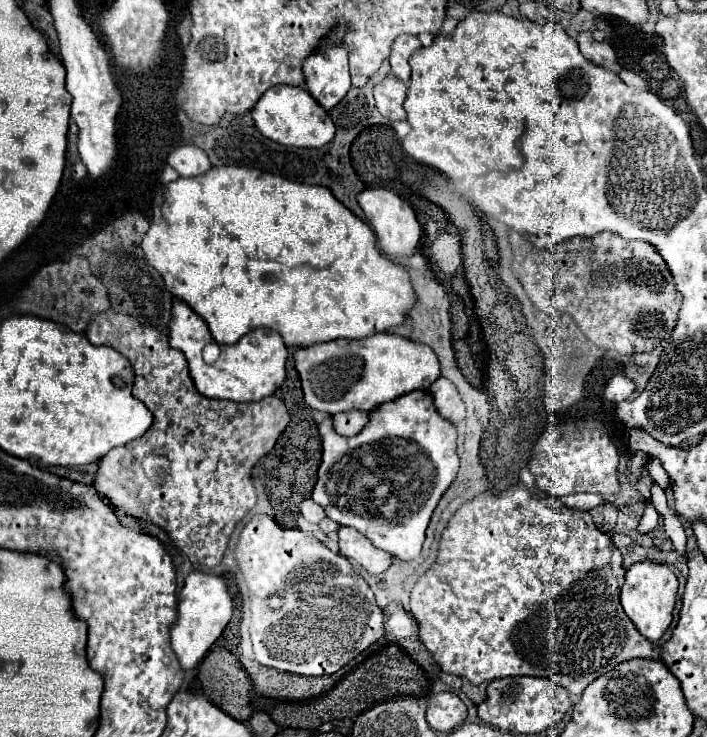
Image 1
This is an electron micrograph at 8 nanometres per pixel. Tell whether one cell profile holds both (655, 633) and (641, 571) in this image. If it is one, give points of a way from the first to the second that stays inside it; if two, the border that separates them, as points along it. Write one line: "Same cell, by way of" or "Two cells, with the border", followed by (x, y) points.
Same cell, by way of (647, 608), (649, 598), (650, 573)

